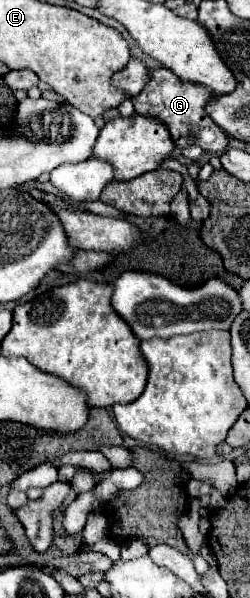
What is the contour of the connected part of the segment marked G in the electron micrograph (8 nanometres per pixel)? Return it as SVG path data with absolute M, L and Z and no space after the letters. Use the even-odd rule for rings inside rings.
M150 69L148 77L150 81L144 85L144 89L136 97L132 97L136 113L162 119L168 125L172 139L180 149L190 145L200 145L204 151L210 151L210 153L226 151L226 145L228 145L226 133L204 111L206 101L212 99L212 91L208 91L204 85L182 83L168 69Z

